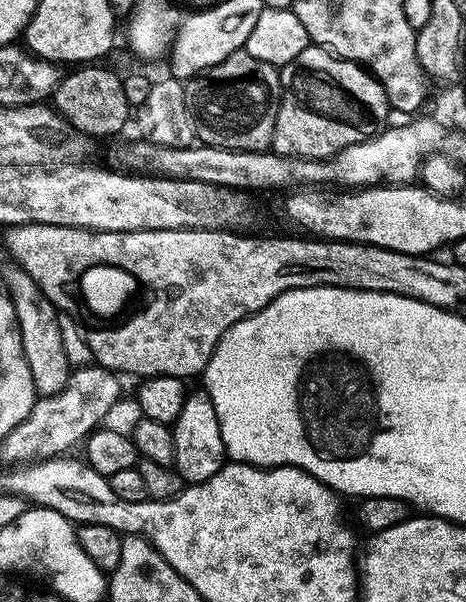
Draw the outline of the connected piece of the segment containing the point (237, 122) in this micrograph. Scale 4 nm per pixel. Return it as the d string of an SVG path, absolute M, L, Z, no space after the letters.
M245 49L236 50L230 56L226 56L226 60L187 79L184 82L184 91L186 92L186 108L196 121L196 136L203 145L246 152L258 152L271 147L276 113L280 107L280 72L277 67L257 60Z

